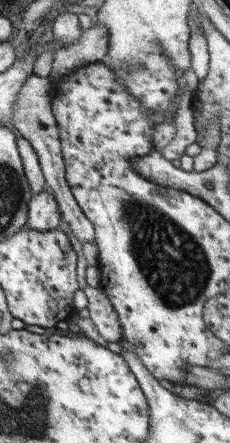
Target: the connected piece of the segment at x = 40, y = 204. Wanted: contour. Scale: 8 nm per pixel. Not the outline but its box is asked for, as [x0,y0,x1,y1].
[29,188,60,231]

